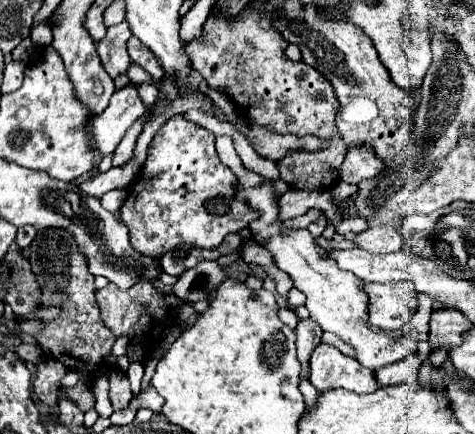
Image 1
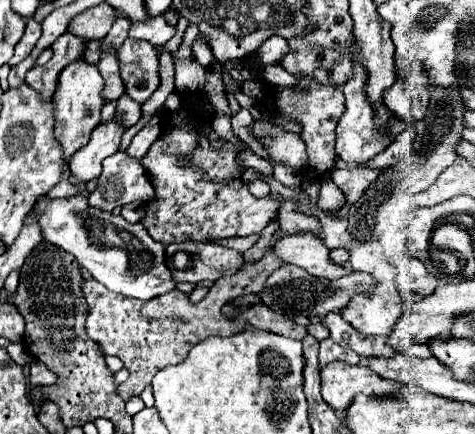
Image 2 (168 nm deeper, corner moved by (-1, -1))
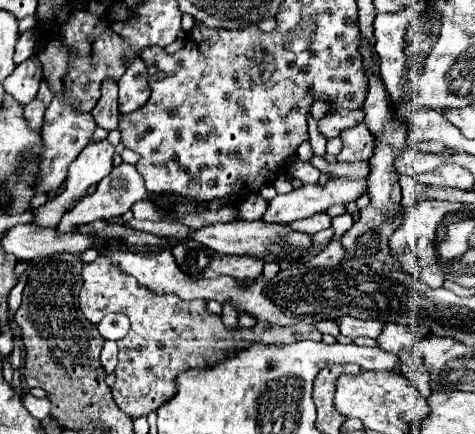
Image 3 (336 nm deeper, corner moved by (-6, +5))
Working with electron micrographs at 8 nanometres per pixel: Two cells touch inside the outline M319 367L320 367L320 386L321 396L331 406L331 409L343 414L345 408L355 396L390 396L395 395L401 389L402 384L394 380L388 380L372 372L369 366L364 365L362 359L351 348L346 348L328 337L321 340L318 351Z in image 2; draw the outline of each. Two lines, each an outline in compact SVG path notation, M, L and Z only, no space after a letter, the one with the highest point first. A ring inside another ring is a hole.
M328 337L321 340L318 351L319 367L323 368L326 364L330 364L331 361L341 360L342 362L347 362L347 364L356 365L362 363L360 358L355 351L351 348L346 348Z
M334 360L320 368L320 386L321 396L327 405L343 414L355 396L395 395L402 384L375 374L363 362L352 365Z

